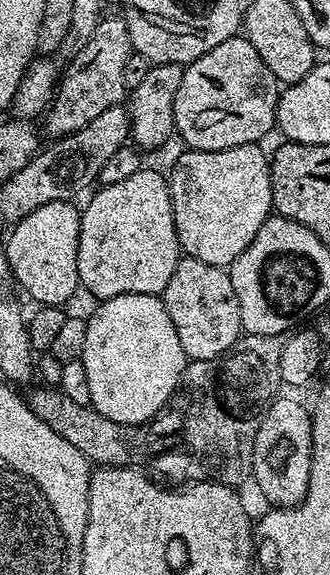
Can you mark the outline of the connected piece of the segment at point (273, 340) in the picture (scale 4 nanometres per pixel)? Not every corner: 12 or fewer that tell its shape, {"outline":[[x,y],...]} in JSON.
{"outline":[[280,334],[190,360],[139,426],[43,384],[32,412],[95,467],[251,477]]}

